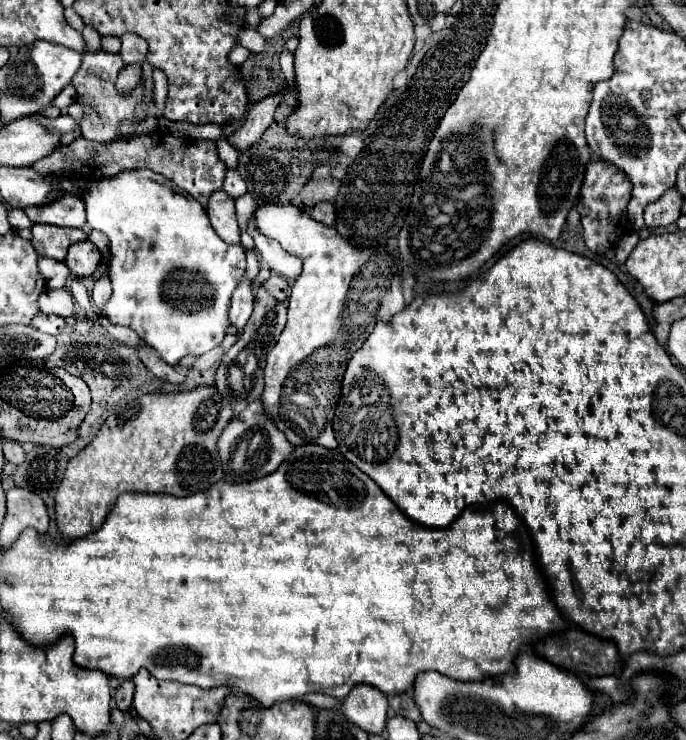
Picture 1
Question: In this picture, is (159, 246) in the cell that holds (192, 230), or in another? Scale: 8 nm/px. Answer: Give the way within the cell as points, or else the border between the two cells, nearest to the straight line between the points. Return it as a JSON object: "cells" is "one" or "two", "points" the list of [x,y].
{"cells":"one","points":[[173,227]]}

